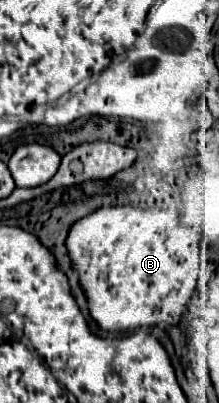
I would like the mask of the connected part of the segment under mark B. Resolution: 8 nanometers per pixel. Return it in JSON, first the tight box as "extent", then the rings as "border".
{"extent":[65,206,203,332],"border":[[[101,206],[69,228],[65,246],[71,266],[77,272],[79,284],[85,292],[89,314],[99,324],[99,328],[107,332],[135,332],[143,326],[157,326],[161,322],[171,326],[179,324],[203,272],[201,234],[181,226],[179,214],[165,206]]]}

